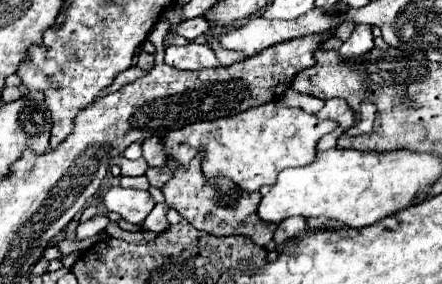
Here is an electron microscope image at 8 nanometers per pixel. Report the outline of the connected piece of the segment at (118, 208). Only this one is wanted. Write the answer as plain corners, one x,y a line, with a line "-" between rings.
109,188
103,196
103,202
109,212
119,214
123,220
141,226
147,214
153,210
155,200
147,190
131,190
131,188

